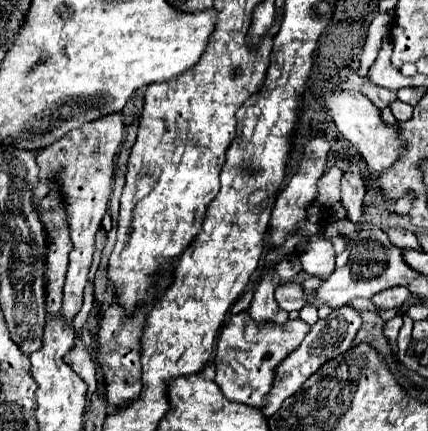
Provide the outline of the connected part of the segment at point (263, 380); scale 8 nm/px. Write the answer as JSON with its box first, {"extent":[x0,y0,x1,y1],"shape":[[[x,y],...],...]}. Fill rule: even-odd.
{"extent":[215,311,309,407],"shape":[[[249,311],[233,315],[221,331],[215,353],[215,383],[229,401],[237,401],[251,407],[263,407],[271,383],[275,383],[275,365],[293,353],[303,337],[309,333],[309,325],[303,319],[289,319],[285,325],[275,323],[257,323]]]}

